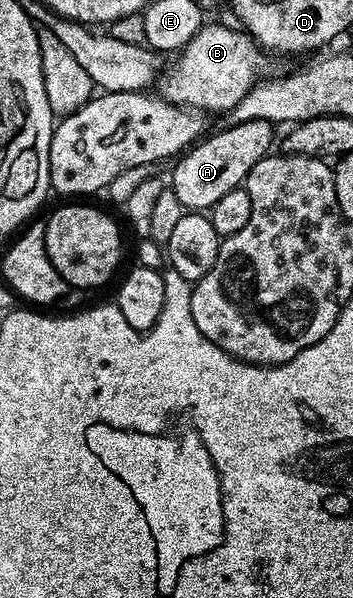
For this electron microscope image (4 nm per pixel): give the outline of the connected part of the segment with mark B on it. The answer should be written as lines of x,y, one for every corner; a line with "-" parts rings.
210,23
203,26
192,38
192,42
184,45
171,59
175,60
171,64
169,61
160,80
161,99
182,108
199,108
207,114
229,113
242,101
244,94
267,79
270,60
266,56
269,55
253,36
234,28

